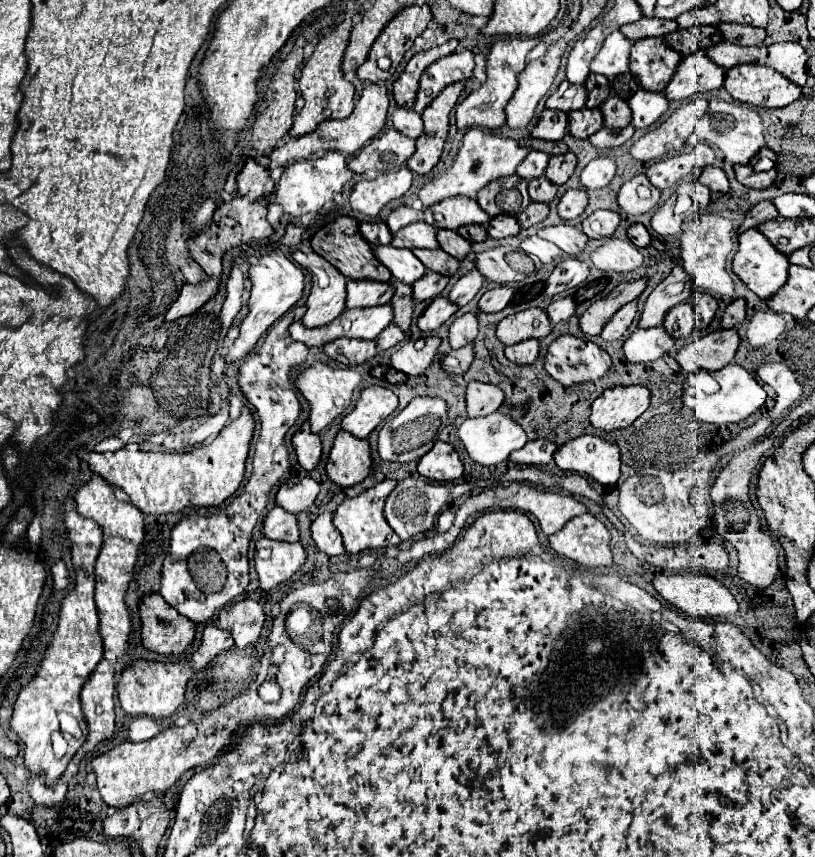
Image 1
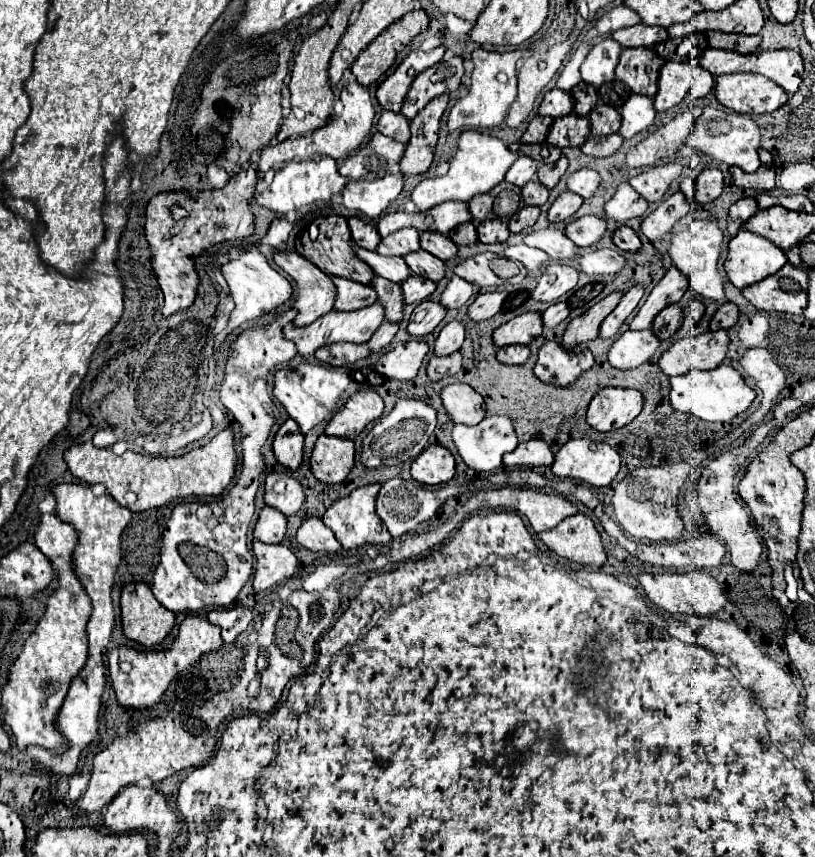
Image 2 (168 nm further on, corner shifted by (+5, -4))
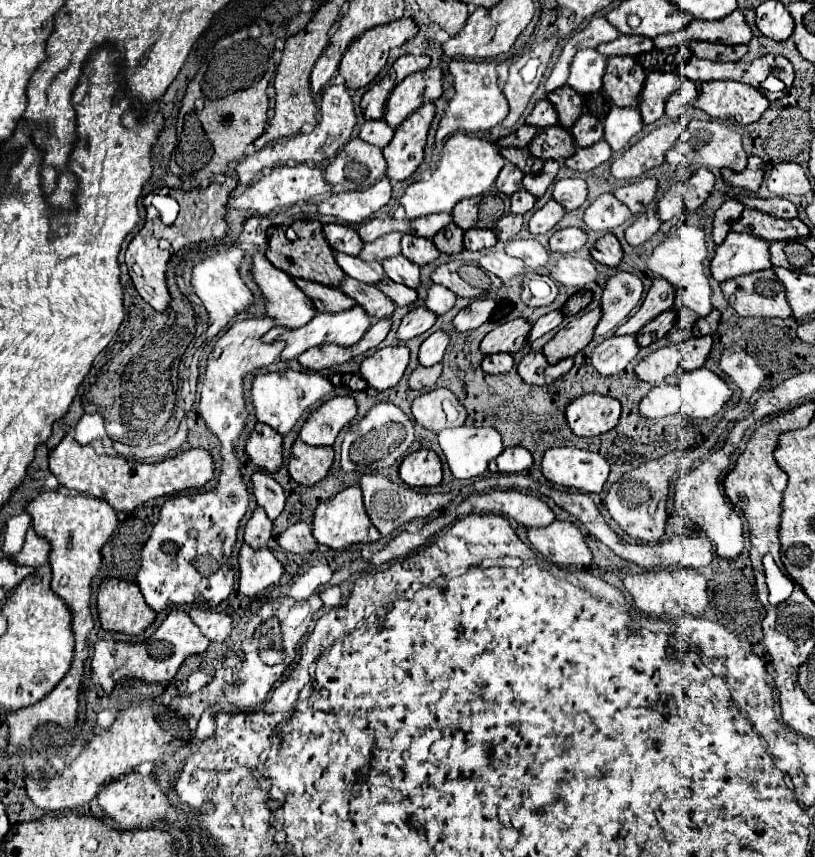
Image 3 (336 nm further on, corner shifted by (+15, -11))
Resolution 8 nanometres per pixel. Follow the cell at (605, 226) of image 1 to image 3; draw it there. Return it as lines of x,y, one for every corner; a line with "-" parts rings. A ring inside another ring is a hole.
578,227
560,229
550,237
550,251
554,251
554,253
574,253
580,247
584,247
586,241
588,241
586,231
582,231

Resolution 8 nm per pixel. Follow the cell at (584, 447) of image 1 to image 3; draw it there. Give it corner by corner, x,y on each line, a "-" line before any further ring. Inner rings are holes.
552,447
544,453
542,473
548,481
580,489
584,493
600,493
610,465
598,453
576,449
576,447

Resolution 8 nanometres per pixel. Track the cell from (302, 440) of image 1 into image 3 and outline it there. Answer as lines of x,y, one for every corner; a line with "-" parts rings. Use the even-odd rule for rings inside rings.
256,423
246,441
246,453
254,465
274,473
282,467
282,435
264,423

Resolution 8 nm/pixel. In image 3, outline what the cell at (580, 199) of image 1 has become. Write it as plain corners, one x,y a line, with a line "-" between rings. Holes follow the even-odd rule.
550,199
542,209
538,209
530,219
530,233
548,233
566,215
566,209

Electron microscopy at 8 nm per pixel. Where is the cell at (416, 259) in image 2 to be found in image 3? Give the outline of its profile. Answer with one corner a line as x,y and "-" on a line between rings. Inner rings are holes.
396,255
392,259
386,259
382,261
384,265
384,271
386,275
396,281
396,283
402,283
406,287
420,287
420,267
414,265
412,261
408,261
404,255

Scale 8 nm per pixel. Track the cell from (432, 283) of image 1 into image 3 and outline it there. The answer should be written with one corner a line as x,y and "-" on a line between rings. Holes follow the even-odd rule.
382,279
378,285
376,285
382,293
386,293
398,307
406,307
406,305
414,305
416,299
418,299
418,293
416,289
408,289
406,285
400,285
400,283
394,283
392,279

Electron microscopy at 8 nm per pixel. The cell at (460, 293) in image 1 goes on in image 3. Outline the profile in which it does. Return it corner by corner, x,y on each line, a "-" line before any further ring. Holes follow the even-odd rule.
432,285
430,291
428,291
428,297
426,297
426,307
436,313
436,315
444,315
446,311
450,311
456,303
456,295
442,287
442,285

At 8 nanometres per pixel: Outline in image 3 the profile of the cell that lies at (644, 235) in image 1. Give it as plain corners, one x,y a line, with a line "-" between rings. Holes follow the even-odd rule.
604,235
596,241
594,249
590,251
592,257
602,263
602,265
610,265
610,267
616,267
620,261
622,261
622,247
620,247
620,241
614,237
614,235

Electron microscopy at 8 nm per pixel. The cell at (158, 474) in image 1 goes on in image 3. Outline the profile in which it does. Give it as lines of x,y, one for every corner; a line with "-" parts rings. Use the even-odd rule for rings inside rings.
66,435
60,441
60,445
50,453
50,471
56,475
60,485
100,497
116,511
130,513
146,501
174,495
190,487
192,489
204,487
214,479
214,459
210,451
198,447
184,451
172,459
164,459
160,463
138,463
138,461
128,461
124,457
96,455
90,445
78,445
70,435

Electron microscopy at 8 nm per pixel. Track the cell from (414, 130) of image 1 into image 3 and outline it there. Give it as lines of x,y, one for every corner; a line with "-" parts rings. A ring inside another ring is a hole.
378,119
378,121
366,121
362,127
360,127
360,139
364,139
366,143
370,145
376,145
376,147
386,147
394,137
394,131
390,129
390,125
384,121
384,119

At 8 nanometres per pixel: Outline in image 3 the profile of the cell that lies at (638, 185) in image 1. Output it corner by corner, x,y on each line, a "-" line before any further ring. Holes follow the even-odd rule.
612,193
600,195
584,213
584,223
594,231
610,231
628,221
632,213

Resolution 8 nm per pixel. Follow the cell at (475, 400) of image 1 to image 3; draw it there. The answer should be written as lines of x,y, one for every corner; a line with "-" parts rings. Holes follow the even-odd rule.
434,389
430,393
424,393
420,395
414,403
412,403
412,413
414,413
414,419
416,423
420,423
422,427
438,433
446,427
450,427
448,423
448,417
444,413
444,407
442,403
444,401
450,401
456,409
460,409
460,401
456,399
456,395
450,391
450,389

